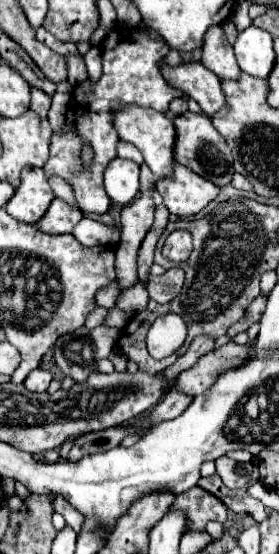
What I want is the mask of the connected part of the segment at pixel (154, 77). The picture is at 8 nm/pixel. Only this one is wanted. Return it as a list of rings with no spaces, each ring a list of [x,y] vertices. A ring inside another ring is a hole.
[[[119,26],[115,30],[109,30],[99,48],[101,48],[103,74],[97,82],[91,82],[87,78],[85,82],[73,86],[71,100],[65,112],[65,126],[61,132],[53,132],[51,156],[47,164],[43,166],[43,172],[47,178],[59,176],[71,186],[75,202],[79,210],[83,210],[85,214],[91,214],[91,212],[103,214],[110,207],[110,198],[103,186],[103,168],[111,162],[111,158],[117,156],[115,148],[117,148],[119,136],[113,130],[113,126],[105,126],[105,110],[111,112],[111,110],[121,110],[125,106],[135,104],[143,108],[153,108],[157,112],[167,112],[171,100],[187,98],[183,90],[173,88],[163,78],[157,66],[157,62],[169,52],[167,44],[159,38],[153,38],[149,32],[143,32],[143,28]],[[83,146],[89,146],[93,150],[91,166],[85,166],[81,160]]]

